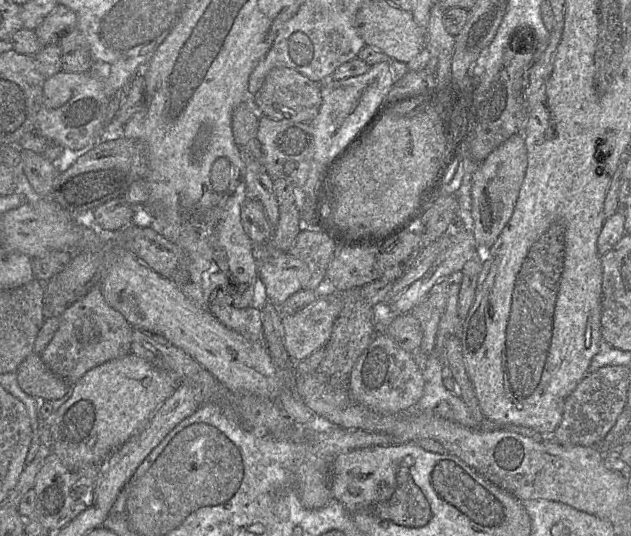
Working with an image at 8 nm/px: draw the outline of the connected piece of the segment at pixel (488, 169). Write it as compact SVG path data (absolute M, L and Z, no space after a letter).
M517 133L489 154L473 174L472 233L478 248L489 249L509 221L525 176L527 163L524 136L523 133Z

